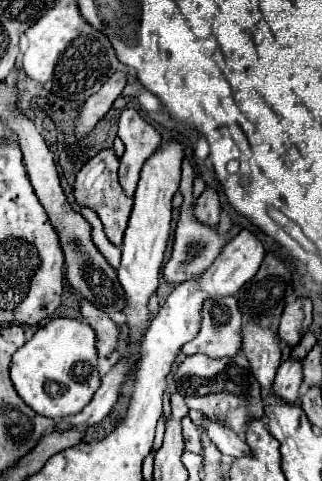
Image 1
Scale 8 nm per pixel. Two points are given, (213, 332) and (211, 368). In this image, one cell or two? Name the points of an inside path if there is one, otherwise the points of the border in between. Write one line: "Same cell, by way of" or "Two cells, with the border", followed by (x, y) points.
Two cells, with the border (188, 356), (201, 353), (207, 355), (208, 357), (211, 357), (212, 359), (225, 359), (235, 357), (236, 355), (239, 355), (241, 352)

